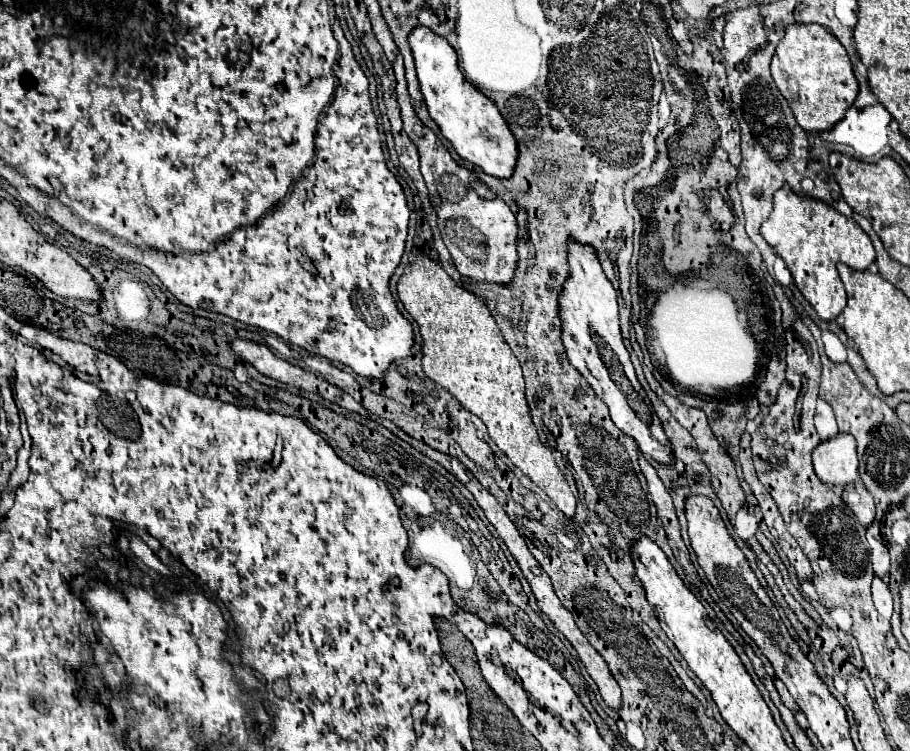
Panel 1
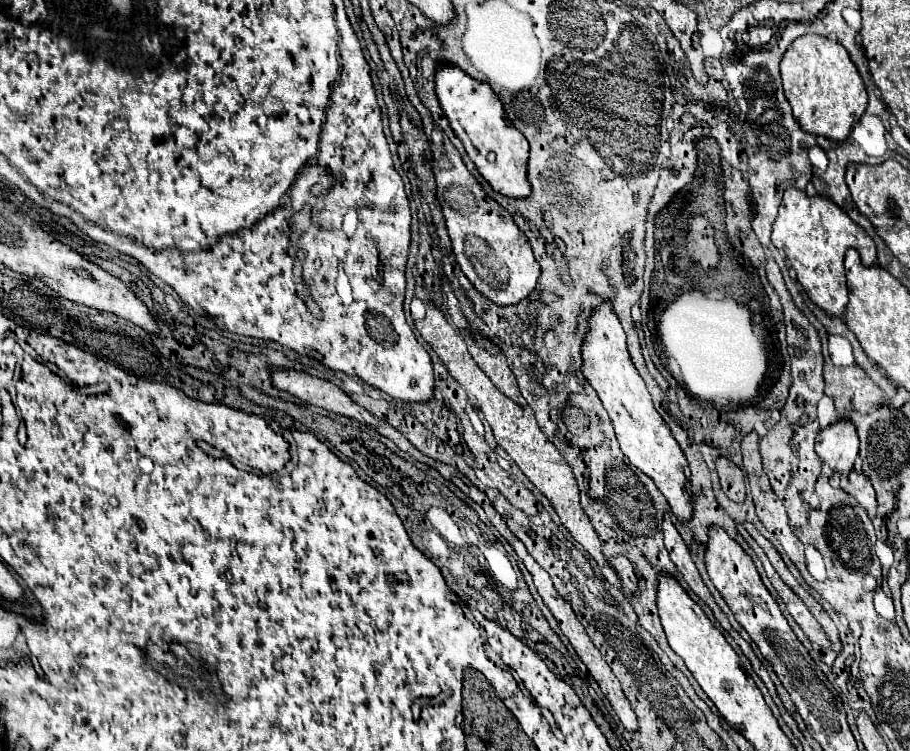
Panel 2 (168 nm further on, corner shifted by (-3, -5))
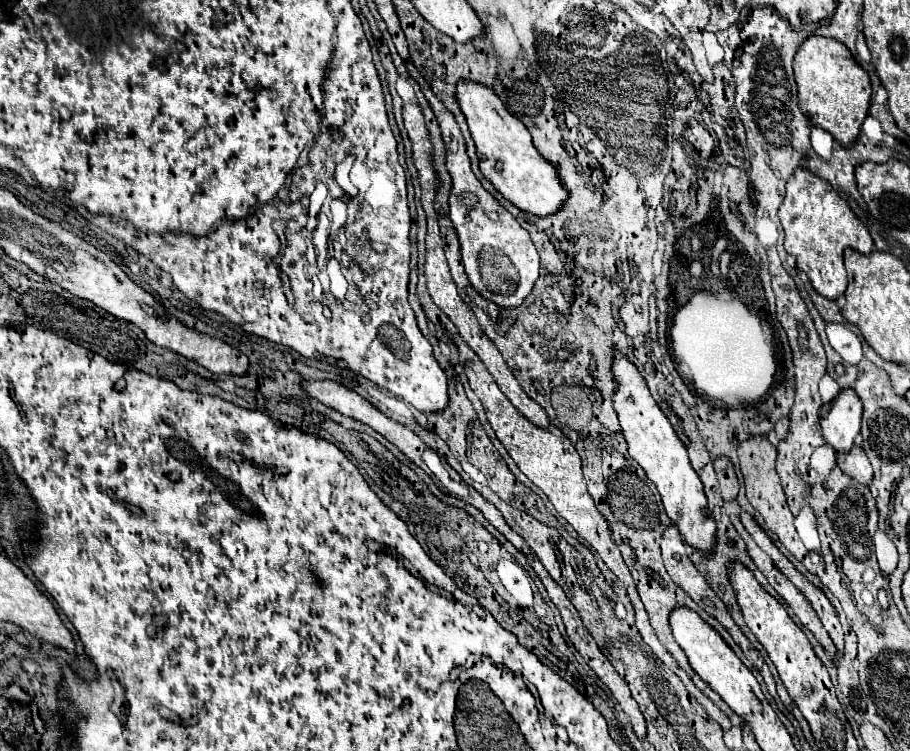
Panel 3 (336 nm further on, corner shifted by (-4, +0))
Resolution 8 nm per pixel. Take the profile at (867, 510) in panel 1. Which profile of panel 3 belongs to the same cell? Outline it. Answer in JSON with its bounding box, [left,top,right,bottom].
[838,446,872,486]

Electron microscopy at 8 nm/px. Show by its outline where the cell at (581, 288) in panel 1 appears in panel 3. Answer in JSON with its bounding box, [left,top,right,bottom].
[612,350,716,552]

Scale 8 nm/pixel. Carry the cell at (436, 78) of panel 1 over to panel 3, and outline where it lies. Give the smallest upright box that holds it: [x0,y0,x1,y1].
[456,82,568,216]

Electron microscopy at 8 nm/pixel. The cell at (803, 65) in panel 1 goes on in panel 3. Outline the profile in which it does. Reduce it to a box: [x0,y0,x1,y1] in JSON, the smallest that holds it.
[794,36,872,146]

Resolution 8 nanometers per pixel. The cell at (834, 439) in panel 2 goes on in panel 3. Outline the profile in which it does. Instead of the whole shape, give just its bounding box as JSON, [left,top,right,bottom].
[820,390,862,452]

